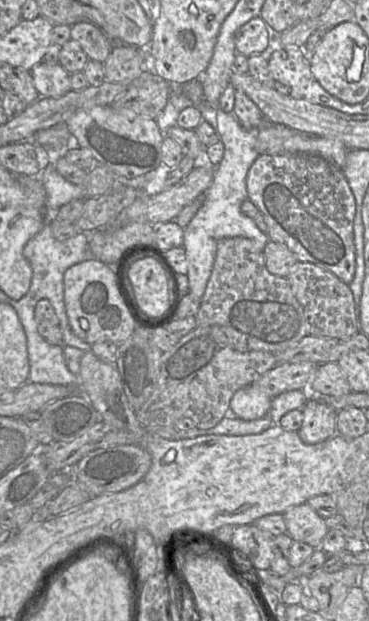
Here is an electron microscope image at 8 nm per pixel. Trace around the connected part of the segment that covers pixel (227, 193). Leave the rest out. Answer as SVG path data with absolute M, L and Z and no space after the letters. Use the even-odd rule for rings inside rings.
M218 108L217 133L224 144L224 154L214 169L210 187L203 193L202 205L184 229L184 242L188 264L189 295L201 299L204 295L215 260L217 241L222 238L244 237L265 246L269 237L256 225L254 219L241 212L241 204L248 199L246 178L250 167L260 155L256 149L256 131L248 131L237 121L233 113Z

